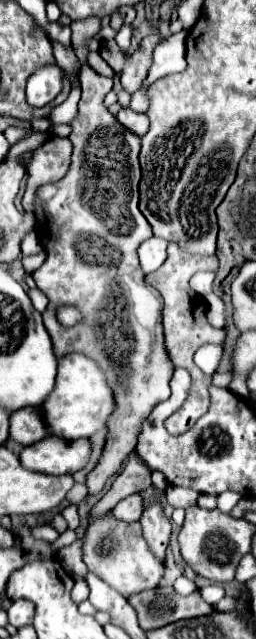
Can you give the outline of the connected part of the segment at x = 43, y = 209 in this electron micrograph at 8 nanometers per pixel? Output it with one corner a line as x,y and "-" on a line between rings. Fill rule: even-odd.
88,17
84,21
72,21
72,47
82,61
82,99
78,103
78,117
72,121
72,133
70,141
74,145
72,153
72,167
68,175
62,181
56,181
54,185
44,185
36,195
36,233
46,247
46,261
32,273
32,279
36,281
38,289
46,293
48,307
42,313
44,325
54,341
54,349
58,357
64,357
68,353
84,353
100,363
100,367
108,375
108,383
114,389
116,397
116,411
108,419
108,437
104,455
94,471
88,473
86,485
90,493
98,493
106,479
112,477
124,459
136,449
136,437
142,429
142,421
148,417
148,413
164,399
170,397
170,379
172,379
172,363
168,359
168,353
164,349
164,337
162,337
162,297
144,281
144,273
138,265
136,249
140,243
152,237
152,227
146,221
146,217
138,209
138,183
140,183
140,137
136,137
132,131
124,129
116,117
106,109
104,97
112,89
112,79
98,75
92,71
86,63
86,49
84,41
100,31
100,17
-
60,305
74,305
82,311
82,323
76,327
64,329
56,321
56,309

